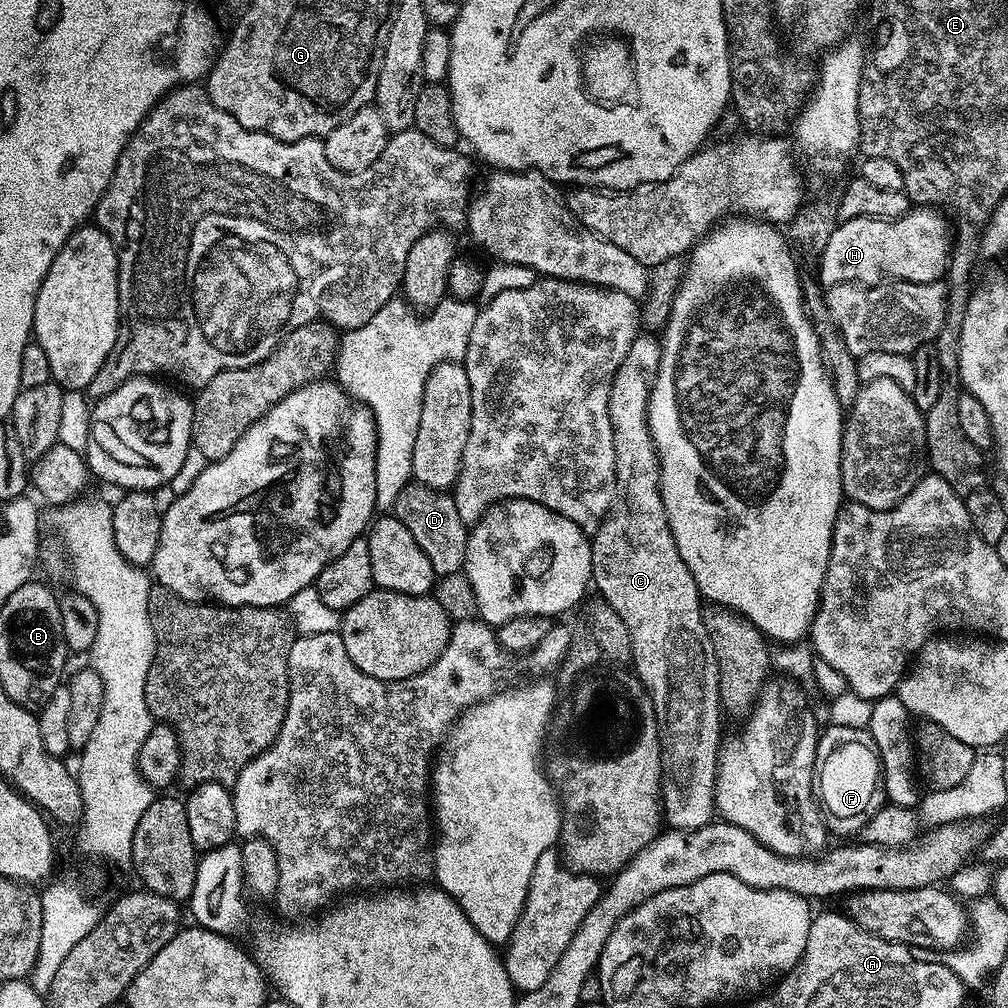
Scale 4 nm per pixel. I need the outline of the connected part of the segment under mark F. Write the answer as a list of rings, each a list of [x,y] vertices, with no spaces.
[[[829,723],[828,729],[819,733],[816,742],[816,767],[814,769],[814,792],[818,797],[819,803],[822,805],[822,815],[824,822],[829,833],[844,836],[840,838],[852,838],[855,834],[863,833],[866,822],[870,822],[870,818],[874,818],[874,814],[878,814],[878,810],[884,807],[886,803],[886,793],[884,791],[884,768],[880,765],[880,755],[878,754],[878,746],[874,742],[871,732],[868,731],[867,727],[857,726],[854,724],[834,724]]]

